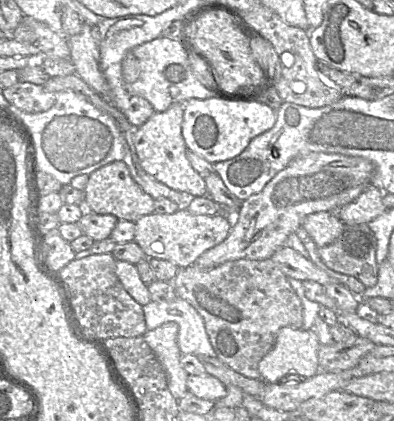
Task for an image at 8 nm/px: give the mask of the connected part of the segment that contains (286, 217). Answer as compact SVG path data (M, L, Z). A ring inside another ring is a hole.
M312 152L293 159L278 172L257 194L244 200L232 220L232 228L227 238L218 245L202 253L193 265L200 269L212 269L225 262L238 259L265 260L285 245L288 236L303 225L304 219L312 213L337 212L341 207L354 201L368 185L375 171L375 165L359 156L338 153Z

